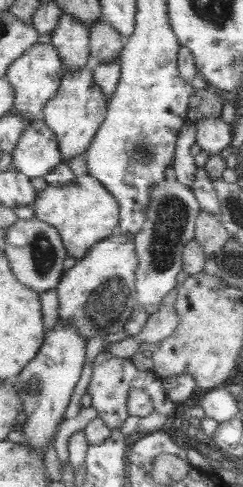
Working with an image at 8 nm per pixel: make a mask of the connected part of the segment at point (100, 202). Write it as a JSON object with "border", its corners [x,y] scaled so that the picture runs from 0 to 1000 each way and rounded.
{"border":[[[366,357],[309,363],[267,386],[198,380],[156,398],[140,431],[152,450],[210,458],[243,474],[280,520],[313,534],[342,530],[391,501],[473,480],[494,464],[490,415],[399,363]]]}

